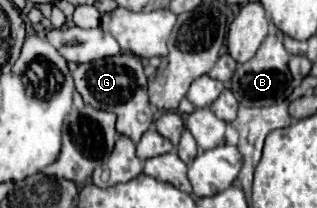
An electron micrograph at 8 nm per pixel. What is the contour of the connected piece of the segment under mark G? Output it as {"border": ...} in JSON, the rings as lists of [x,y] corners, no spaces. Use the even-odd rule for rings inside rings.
{"border":[[[120,53],[114,57],[78,65],[78,69],[74,71],[74,83],[86,103],[90,105],[100,103],[100,107],[116,113],[118,115],[116,131],[130,137],[134,143],[138,143],[142,135],[152,127],[154,111],[148,101],[148,81],[140,57],[132,53]]]}

